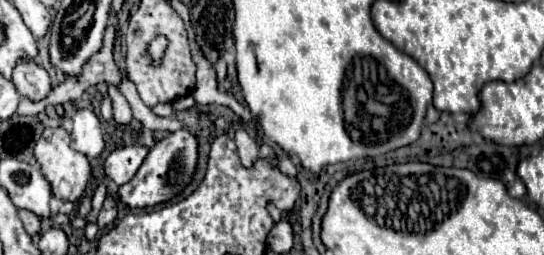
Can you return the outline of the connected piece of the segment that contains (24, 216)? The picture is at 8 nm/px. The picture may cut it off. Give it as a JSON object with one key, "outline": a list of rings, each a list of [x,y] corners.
{"outline":[[[20,209],[18,215],[20,215],[20,219],[22,219],[22,223],[24,223],[24,229],[26,229],[28,235],[36,235],[36,233],[40,231],[40,217],[36,217],[32,211]]]}

